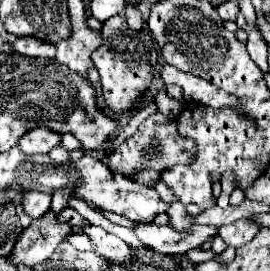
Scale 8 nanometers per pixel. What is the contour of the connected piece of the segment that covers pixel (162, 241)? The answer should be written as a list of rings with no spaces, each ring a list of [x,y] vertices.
[[[137,222],[133,232],[149,250],[155,250],[159,254],[181,254],[191,248],[203,246],[203,242],[209,236],[217,234],[217,228],[195,224],[189,234],[179,234],[169,226],[157,226],[153,222]]]

